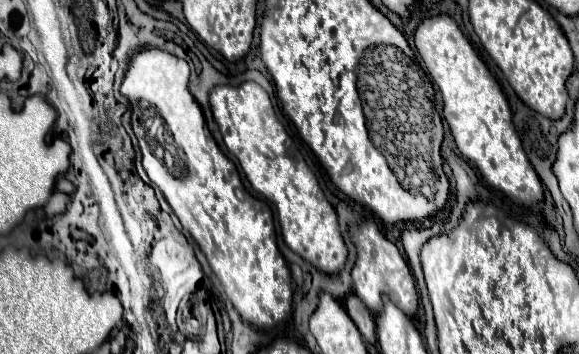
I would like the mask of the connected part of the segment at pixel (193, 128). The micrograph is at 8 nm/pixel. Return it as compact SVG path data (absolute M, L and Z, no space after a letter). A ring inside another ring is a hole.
M159 49L139 51L129 65L121 93L131 103L131 125L151 183L163 191L183 229L201 245L243 321L257 329L275 327L291 313L295 281L285 279L285 259L277 247L273 213L269 205L261 207L249 195L235 165L207 135L203 113L189 91L187 61Z

